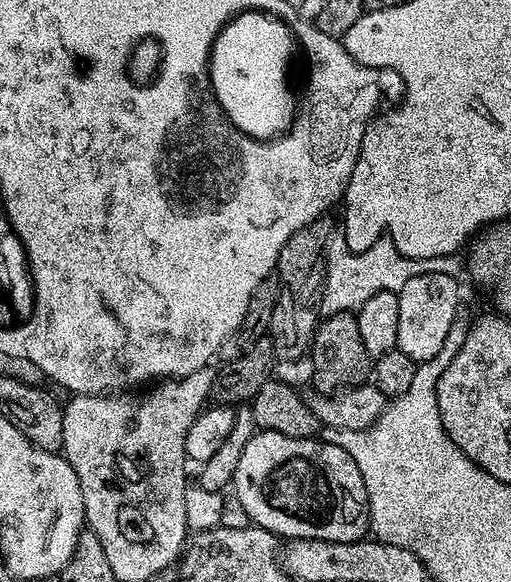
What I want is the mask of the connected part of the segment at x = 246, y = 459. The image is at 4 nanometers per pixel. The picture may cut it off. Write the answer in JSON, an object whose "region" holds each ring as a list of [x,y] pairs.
{"region":[[[260,430],[254,431],[251,442],[247,442],[247,446],[243,446],[243,450],[235,462],[231,492],[242,503],[243,510],[247,512],[250,521],[256,527],[272,532],[278,538],[290,538],[292,540],[323,539],[330,540],[331,542],[353,543],[356,540],[366,539],[367,533],[370,531],[369,499],[367,498],[367,490],[363,486],[363,474],[359,474],[359,466],[353,461],[351,454],[347,454],[347,450],[343,450],[338,444],[326,444],[320,438],[300,440],[299,438],[287,438],[287,434],[275,434],[274,432],[263,432]]]}

